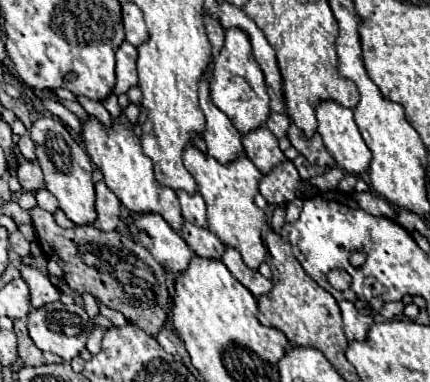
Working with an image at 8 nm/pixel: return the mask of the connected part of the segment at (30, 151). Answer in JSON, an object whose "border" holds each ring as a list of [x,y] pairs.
{"border":[[[29,133],[24,135],[24,137],[20,137],[18,149],[20,149],[20,153],[24,155],[24,159],[28,159],[28,161],[34,161],[34,159],[36,159],[36,153],[34,153],[34,141],[30,139]]]}

